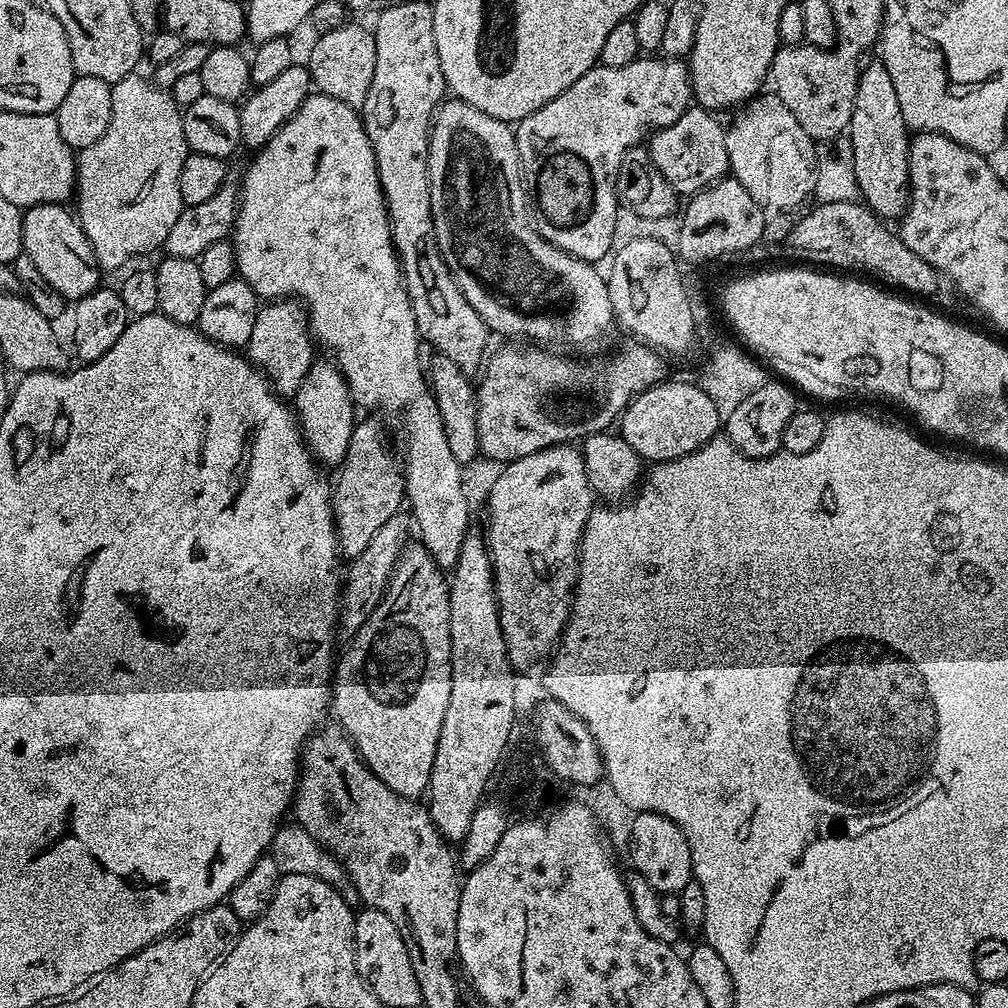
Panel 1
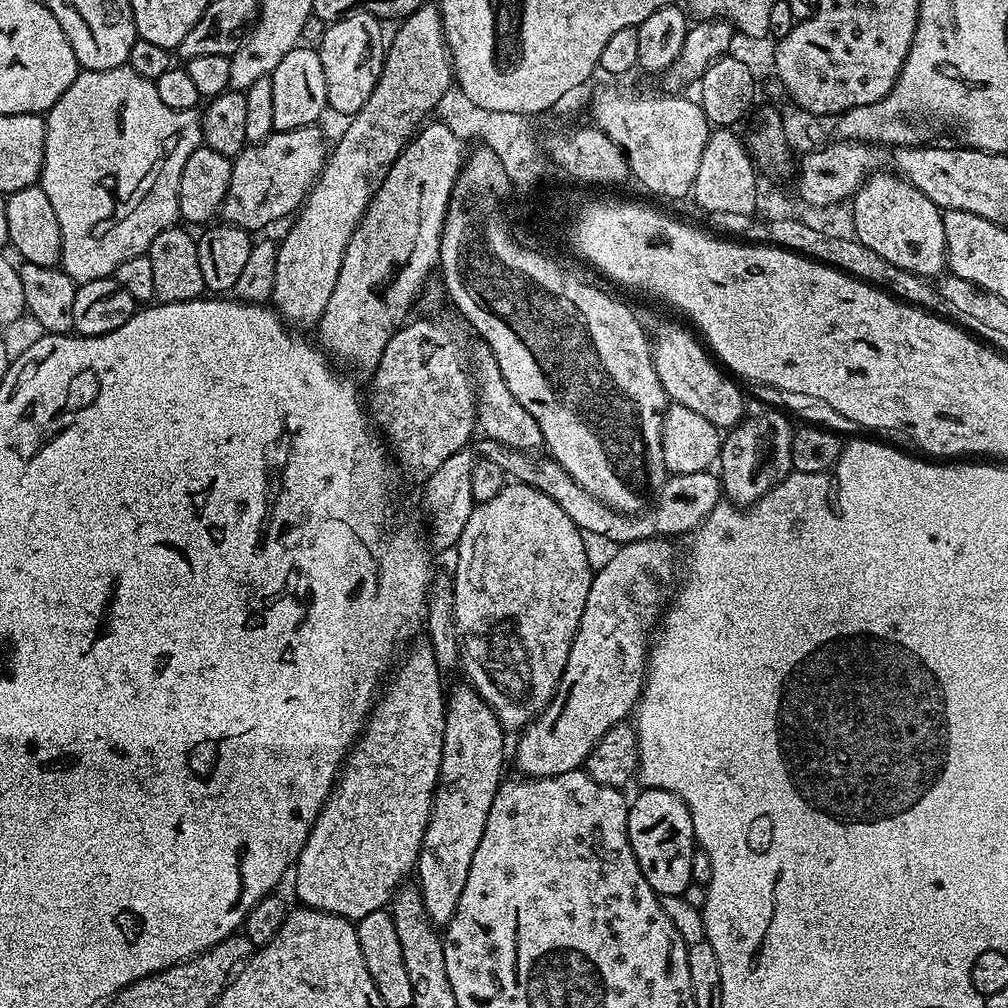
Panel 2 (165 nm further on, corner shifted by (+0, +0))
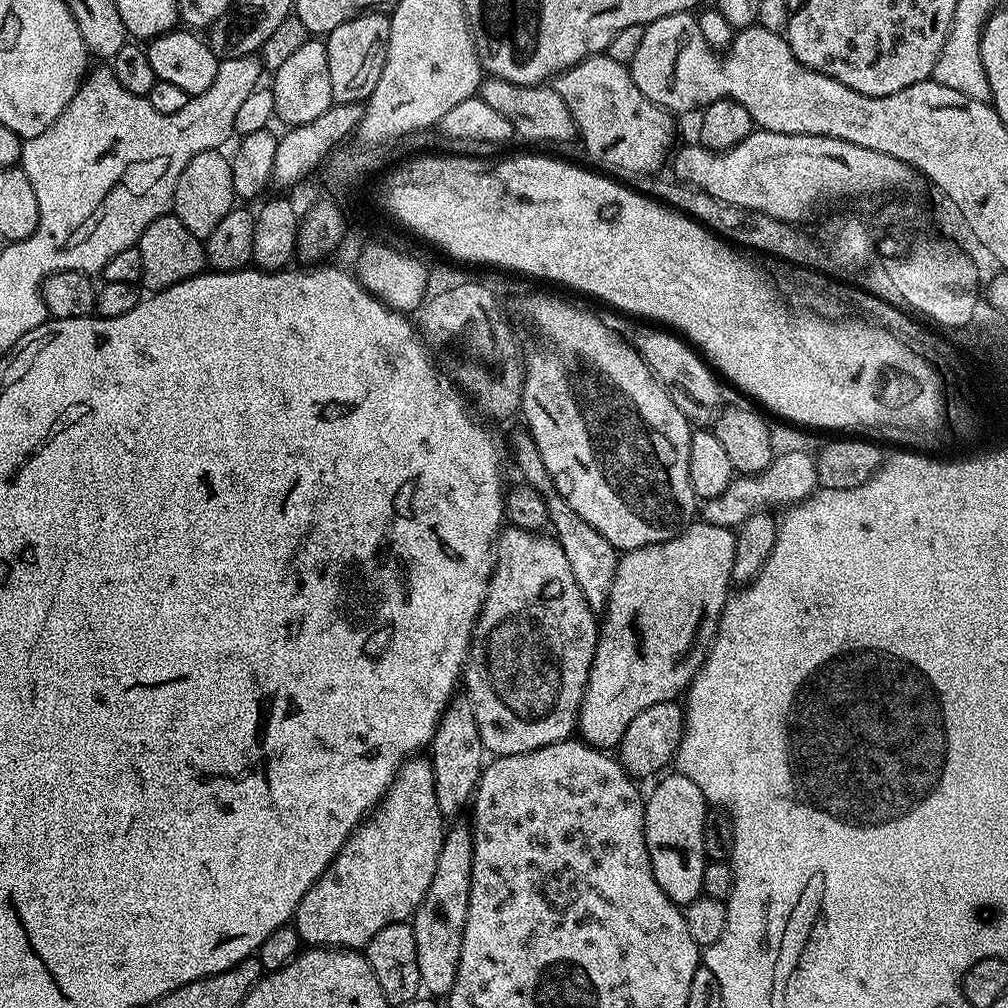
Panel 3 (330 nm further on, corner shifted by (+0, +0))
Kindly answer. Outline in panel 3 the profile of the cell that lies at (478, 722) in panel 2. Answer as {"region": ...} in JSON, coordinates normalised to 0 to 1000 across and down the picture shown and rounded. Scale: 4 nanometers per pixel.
{"region":[[[463,816],[452,817],[440,826],[440,838],[435,847],[435,859],[431,859],[431,871],[427,874],[427,883],[423,883],[423,891],[415,899],[413,908],[407,916],[411,923],[411,935],[415,942],[415,966],[417,979],[426,989],[440,990],[450,978],[450,970],[454,970],[454,954],[458,946],[458,927],[462,923],[462,907],[466,899],[466,871],[468,870],[468,823]]]}

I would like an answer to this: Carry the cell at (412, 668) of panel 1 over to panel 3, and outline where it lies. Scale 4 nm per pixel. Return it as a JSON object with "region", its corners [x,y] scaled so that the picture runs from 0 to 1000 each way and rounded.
{"region":[[[414,748],[402,754],[380,794],[353,820],[315,875],[312,875],[312,879],[304,883],[300,895],[296,895],[292,919],[299,934],[303,938],[318,940],[361,942],[375,923],[408,914],[419,891],[423,891],[423,883],[427,883],[431,859],[435,859],[435,847],[440,838],[441,824],[442,812],[435,804],[435,792],[431,788],[429,755]]]}

